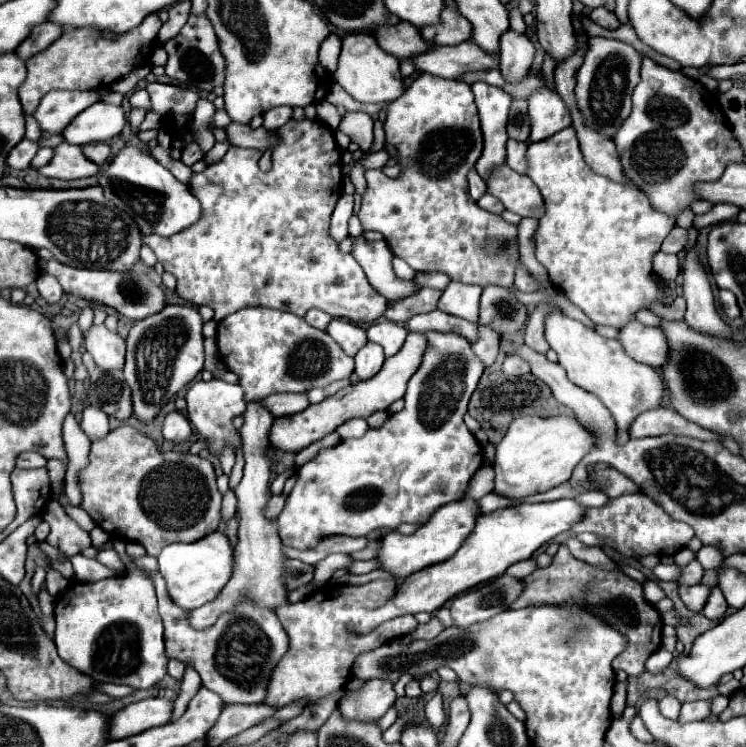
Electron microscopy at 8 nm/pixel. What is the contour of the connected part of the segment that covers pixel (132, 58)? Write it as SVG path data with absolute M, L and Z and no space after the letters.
M153 13L151 17L143 19L139 27L127 31L127 35L107 35L103 31L95 31L95 27L65 29L55 43L25 61L27 79L19 87L19 101L23 111L33 115L41 97L53 89L89 91L103 85L113 85L123 73L129 73L133 67L147 63L159 27L161 19L157 13Z

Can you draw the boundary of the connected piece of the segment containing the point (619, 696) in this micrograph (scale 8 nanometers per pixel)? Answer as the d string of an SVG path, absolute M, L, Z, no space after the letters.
M625 681L615 683L615 693L613 693L613 699L611 699L611 713L615 717L621 715L621 711L625 709L625 687L627 687Z

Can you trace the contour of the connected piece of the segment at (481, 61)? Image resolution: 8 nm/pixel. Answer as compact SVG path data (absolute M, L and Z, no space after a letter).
M465 41L453 47L431 47L425 53L413 55L411 61L415 63L417 71L445 79L457 79L465 71L489 69L499 65L497 55L487 55L473 41Z

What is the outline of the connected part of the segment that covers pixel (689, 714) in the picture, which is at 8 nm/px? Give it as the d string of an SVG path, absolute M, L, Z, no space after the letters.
M693 701L693 703L685 703L681 707L681 713L679 713L679 719L681 723L689 723L689 721L699 721L701 717L707 717L711 711L709 711L709 701Z

